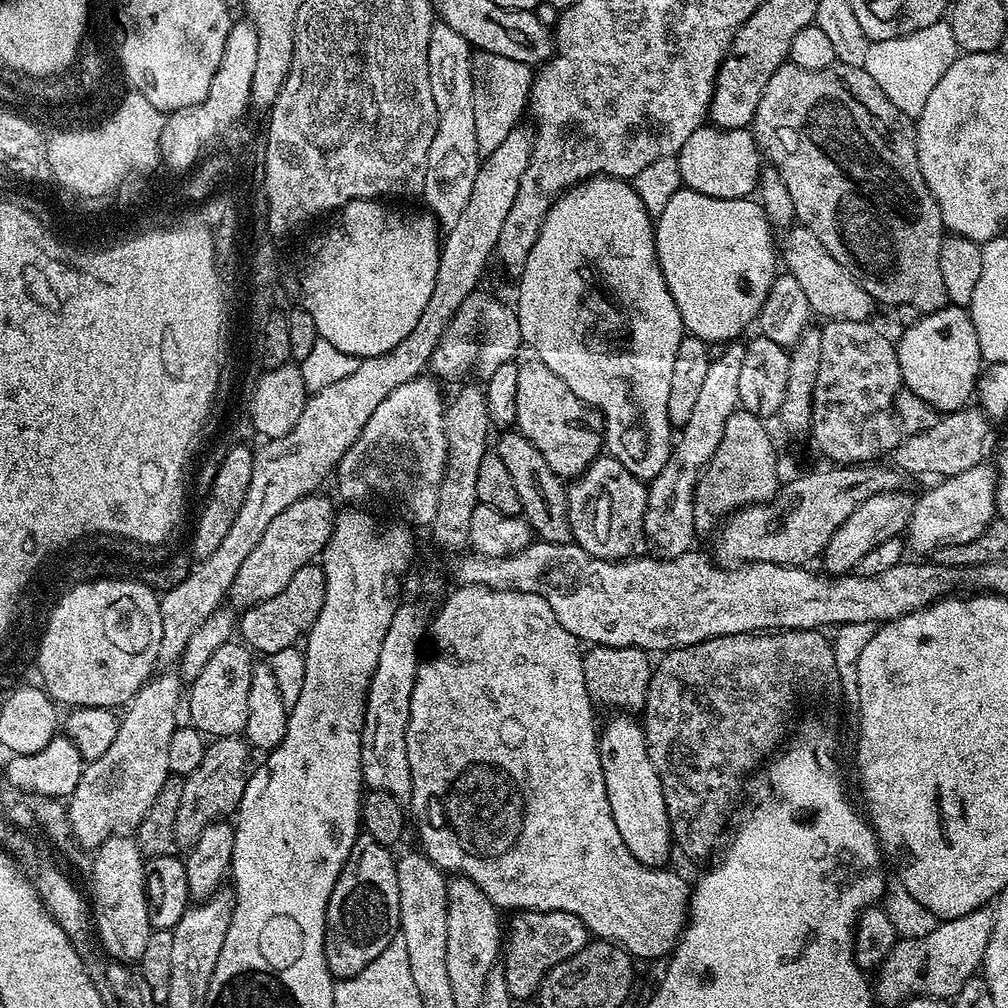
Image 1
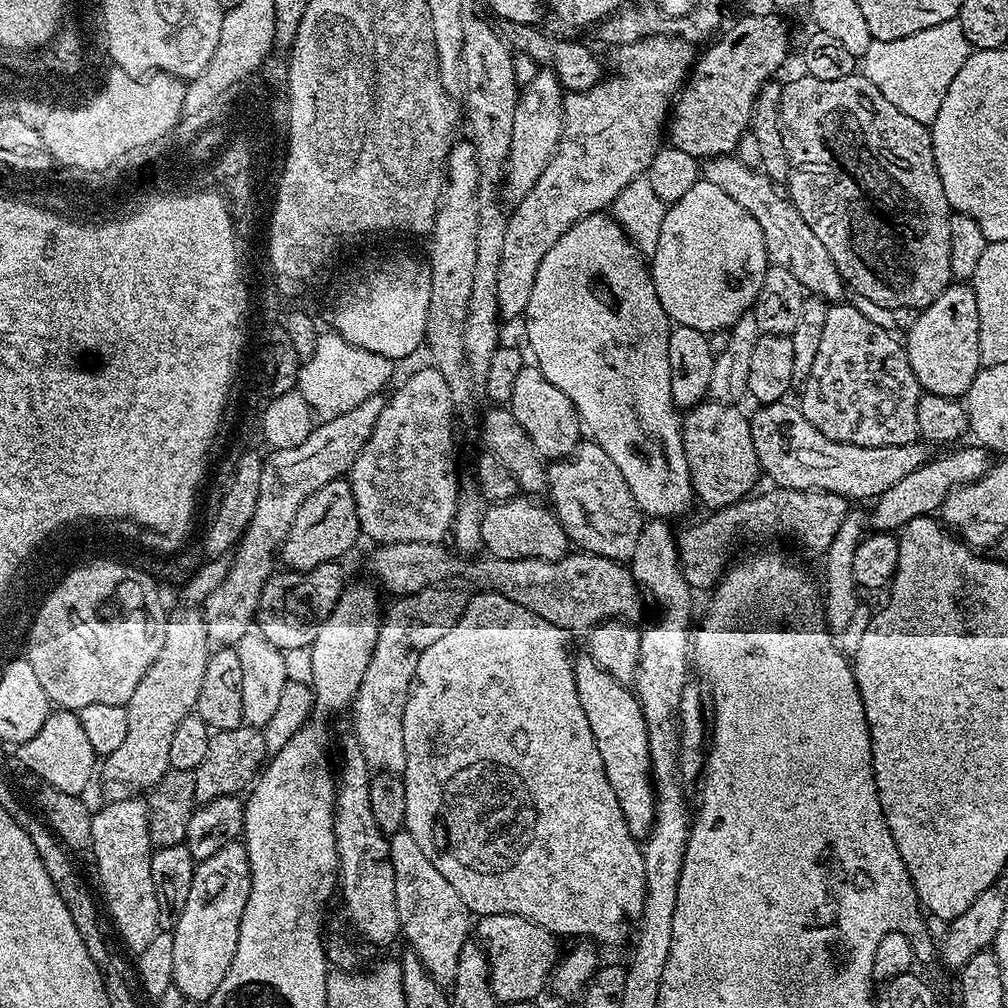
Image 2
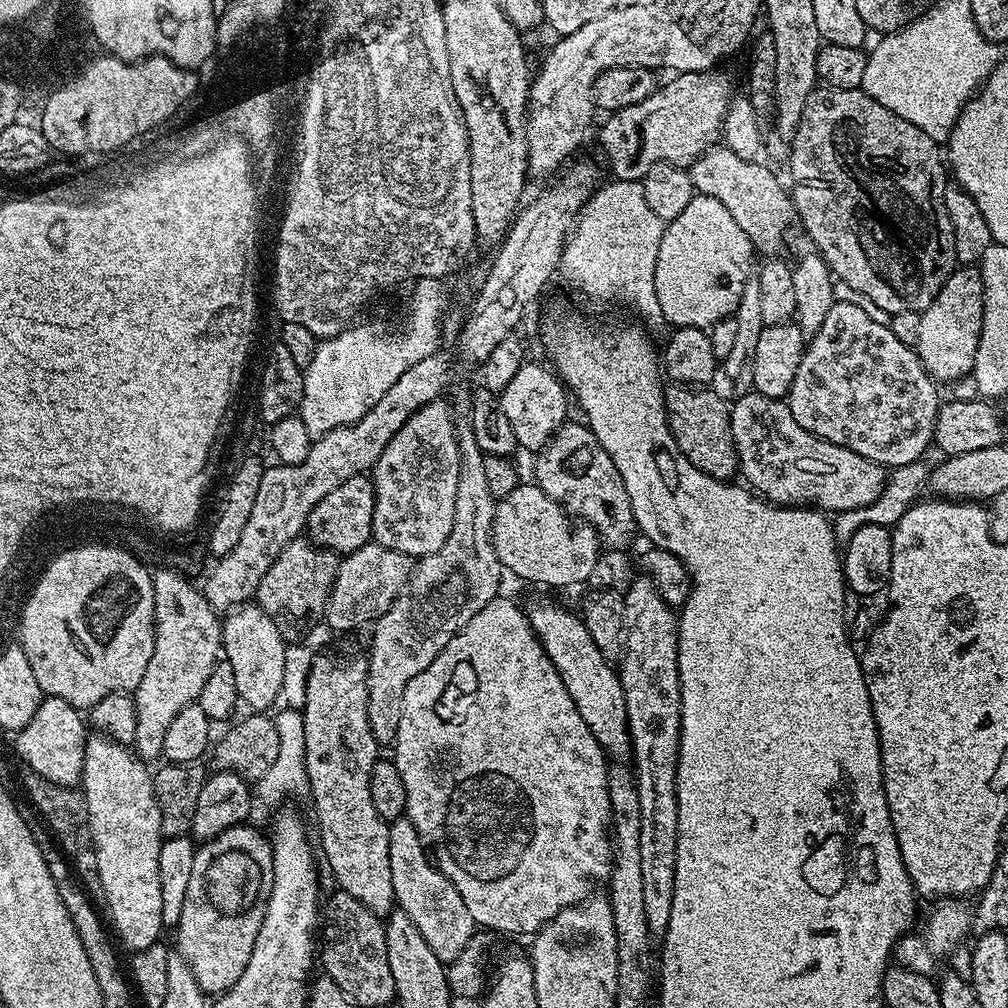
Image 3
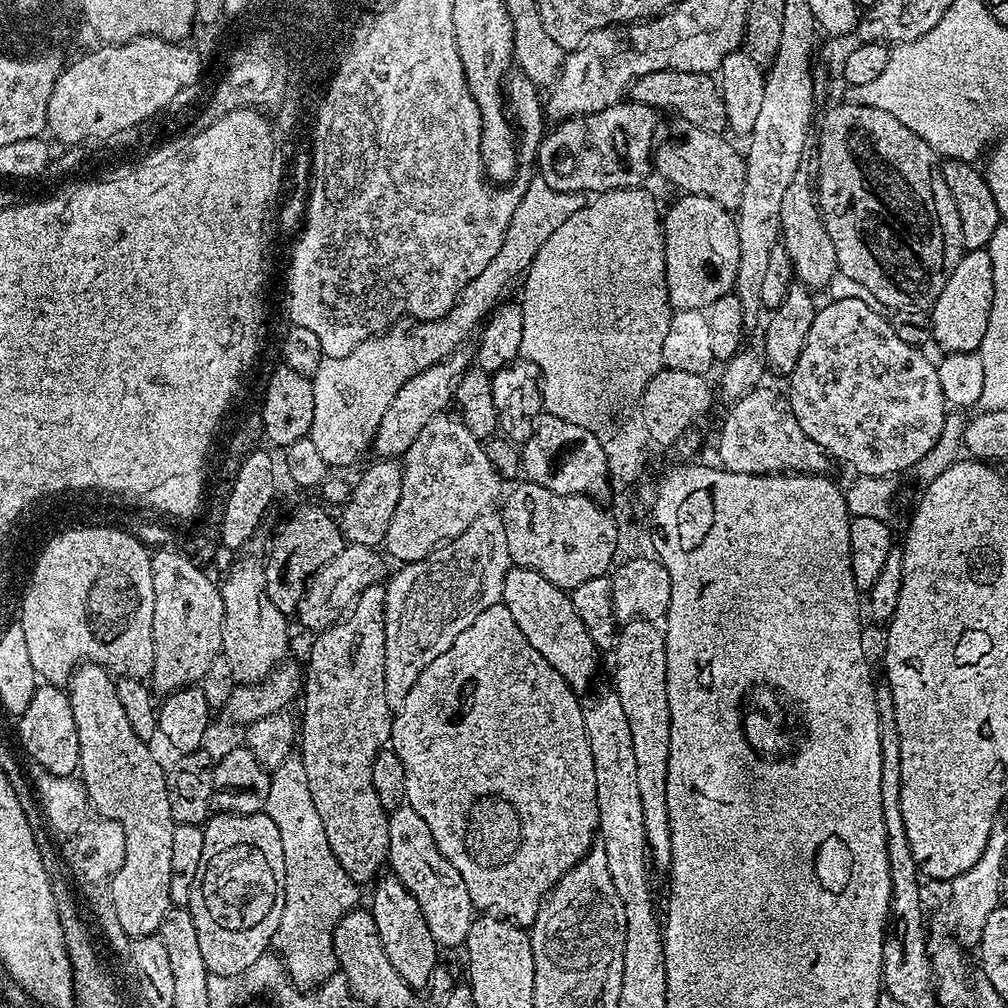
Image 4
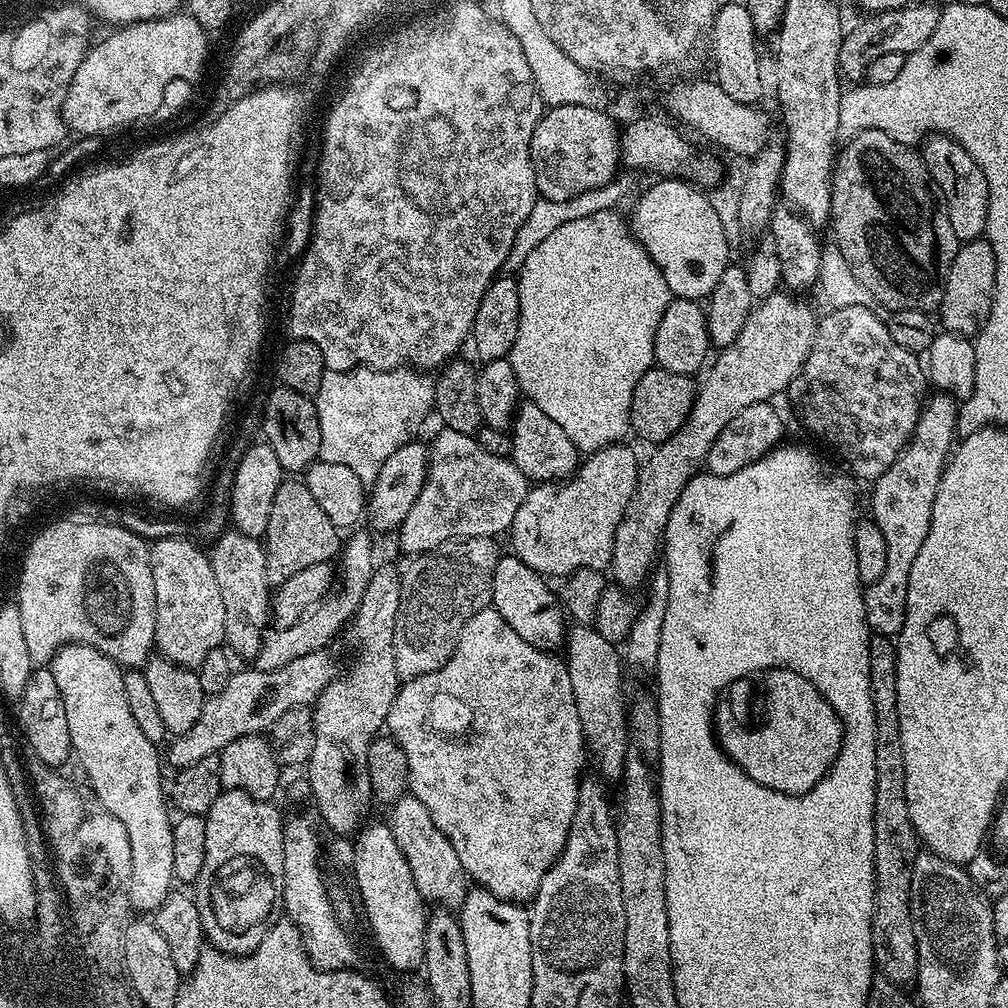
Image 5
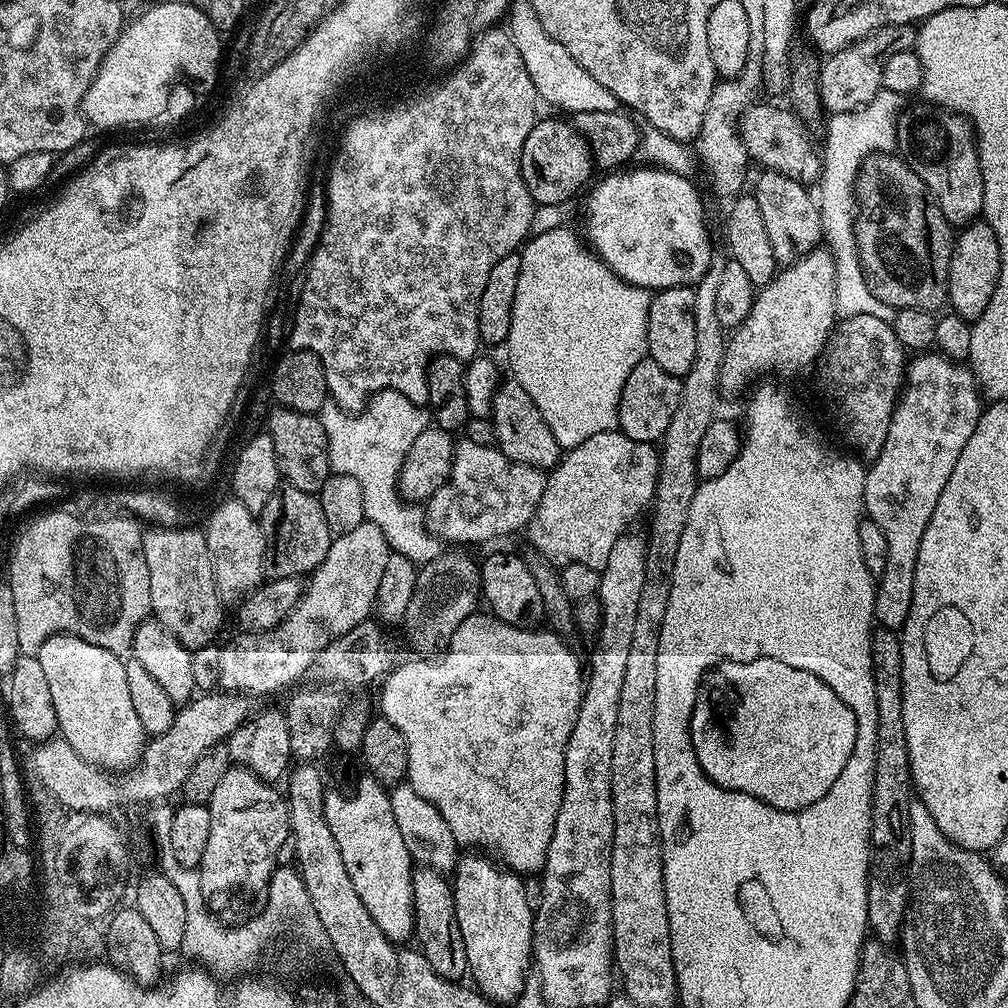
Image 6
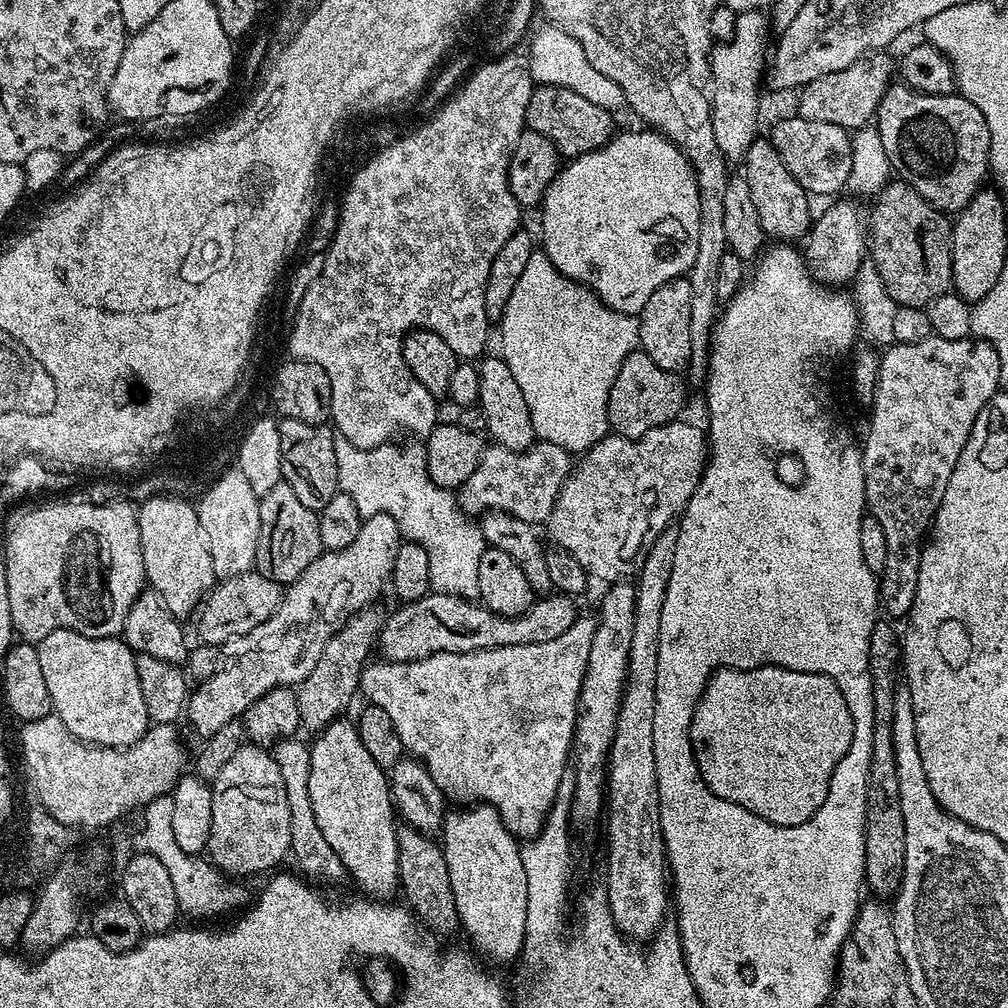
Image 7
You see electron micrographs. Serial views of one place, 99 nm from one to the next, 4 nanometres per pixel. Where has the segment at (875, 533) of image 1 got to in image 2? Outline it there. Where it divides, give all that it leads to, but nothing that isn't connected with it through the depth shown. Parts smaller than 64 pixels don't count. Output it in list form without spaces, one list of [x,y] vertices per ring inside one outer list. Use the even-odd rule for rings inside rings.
[[[973,446],[973,447],[974,448],[962,448],[958,452],[952,452],[946,456],[942,456],[938,460],[935,460],[935,458],[929,459],[918,470],[914,470],[914,474],[906,474],[906,478],[902,478],[902,482],[898,482],[894,486],[890,486],[890,490],[886,490],[875,501],[874,507],[876,507],[876,509],[873,510],[872,516],[871,516],[871,512],[870,512],[871,527],[873,529],[875,529],[875,531],[877,531],[877,532],[890,532],[890,533],[896,534],[896,533],[899,533],[900,529],[902,529],[906,526],[906,522],[910,522],[914,518],[918,518],[919,516],[932,516],[933,514],[939,513],[941,506],[944,505],[944,499],[946,499],[946,497],[948,495],[950,495],[954,489],[960,488],[964,484],[974,483],[978,478],[982,478],[983,476],[985,476],[986,473],[988,473],[988,471],[990,470],[990,461],[988,462],[988,458],[990,458],[989,453],[987,451],[985,451],[985,449],[980,446]]]

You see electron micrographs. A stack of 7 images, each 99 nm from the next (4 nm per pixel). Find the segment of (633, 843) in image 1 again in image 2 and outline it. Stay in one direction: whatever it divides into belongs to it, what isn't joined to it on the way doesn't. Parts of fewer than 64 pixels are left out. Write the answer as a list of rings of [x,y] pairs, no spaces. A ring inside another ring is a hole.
[[[586,654],[575,657],[572,674],[574,686],[578,690],[578,702],[582,702],[586,722],[590,722],[594,746],[598,746],[598,754],[602,754],[606,779],[610,781],[610,790],[614,790],[614,798],[618,798],[626,826],[632,836],[647,837],[648,831],[652,829],[656,796],[652,791],[652,767],[648,757],[648,727],[640,701],[631,687],[619,684]]]

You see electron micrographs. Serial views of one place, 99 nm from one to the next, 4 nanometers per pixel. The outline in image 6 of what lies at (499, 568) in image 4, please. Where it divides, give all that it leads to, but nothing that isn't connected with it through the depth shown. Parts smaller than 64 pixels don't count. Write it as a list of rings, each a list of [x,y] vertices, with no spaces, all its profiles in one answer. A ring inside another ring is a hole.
[[[441,554],[431,564],[423,565],[416,578],[416,589],[408,612],[402,621],[402,629],[409,642],[420,651],[417,653],[432,654],[443,649],[466,617],[477,611],[476,600],[478,604],[481,596],[480,569],[477,561],[472,561],[470,557]]]

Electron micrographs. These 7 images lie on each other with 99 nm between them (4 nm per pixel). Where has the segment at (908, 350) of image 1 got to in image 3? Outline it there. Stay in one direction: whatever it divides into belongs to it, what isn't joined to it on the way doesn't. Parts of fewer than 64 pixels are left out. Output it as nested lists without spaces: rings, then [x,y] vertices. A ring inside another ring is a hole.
[[[957,266],[946,278],[942,290],[930,302],[925,312],[920,313],[922,326],[918,329],[918,342],[914,345],[922,366],[928,371],[929,376],[937,382],[951,382],[960,380],[963,376],[971,376],[972,367],[978,354],[978,342],[982,334],[982,318],[984,317],[984,283],[979,267]]]

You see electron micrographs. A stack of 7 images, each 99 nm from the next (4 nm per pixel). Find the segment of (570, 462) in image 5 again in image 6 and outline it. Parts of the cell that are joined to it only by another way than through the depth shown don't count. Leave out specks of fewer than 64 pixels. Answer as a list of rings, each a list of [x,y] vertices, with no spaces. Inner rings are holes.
[[[515,378],[505,379],[497,388],[490,419],[496,431],[495,447],[499,448],[506,458],[541,470],[551,470],[560,463],[562,455],[560,443],[542,418],[538,406],[534,406],[534,398],[526,394],[526,390]]]

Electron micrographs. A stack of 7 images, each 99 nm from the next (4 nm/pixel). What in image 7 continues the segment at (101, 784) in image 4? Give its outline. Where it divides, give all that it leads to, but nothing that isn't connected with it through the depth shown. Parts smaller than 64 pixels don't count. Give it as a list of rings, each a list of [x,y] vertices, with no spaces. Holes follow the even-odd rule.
[[[55,628],[37,647],[38,663],[42,666],[42,675],[46,678],[46,690],[50,690],[52,699],[52,711],[79,740],[84,740],[88,744],[97,744],[99,748],[125,748],[127,744],[138,742],[142,734],[147,732],[150,727],[150,721],[146,714],[146,704],[142,702],[142,688],[138,686],[138,672],[136,670],[136,658],[131,648],[120,638],[90,638],[78,634],[69,628]]]

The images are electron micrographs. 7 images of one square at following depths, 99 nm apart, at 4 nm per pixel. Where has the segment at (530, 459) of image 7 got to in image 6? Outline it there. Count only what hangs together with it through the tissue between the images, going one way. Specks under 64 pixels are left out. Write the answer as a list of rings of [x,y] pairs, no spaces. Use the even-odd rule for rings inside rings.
[[[461,439],[456,444],[456,453],[452,459],[452,469],[450,470],[450,478],[444,485],[438,489],[426,502],[424,508],[424,522],[428,526],[429,532],[441,542],[447,542],[449,540],[452,544],[480,544],[483,540],[492,540],[495,536],[508,536],[511,532],[527,529],[528,523],[532,521],[532,515],[534,510],[538,510],[538,502],[542,502],[542,490],[546,483],[546,476],[543,471],[539,468],[531,468],[529,464],[519,464],[514,462],[510,458],[503,456],[499,448],[493,446],[487,448],[486,446],[474,446],[474,442],[470,442],[466,439]]]

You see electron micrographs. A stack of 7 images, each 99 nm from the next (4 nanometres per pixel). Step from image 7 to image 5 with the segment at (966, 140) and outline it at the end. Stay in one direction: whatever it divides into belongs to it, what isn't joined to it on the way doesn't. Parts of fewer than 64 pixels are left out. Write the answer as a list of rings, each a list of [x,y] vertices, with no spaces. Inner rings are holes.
[[[939,134],[929,135],[923,141],[922,155],[932,183],[947,207],[954,234],[962,242],[981,239],[985,235],[984,227],[988,217],[988,183],[986,174],[978,170],[978,162],[966,154],[957,140]]]

